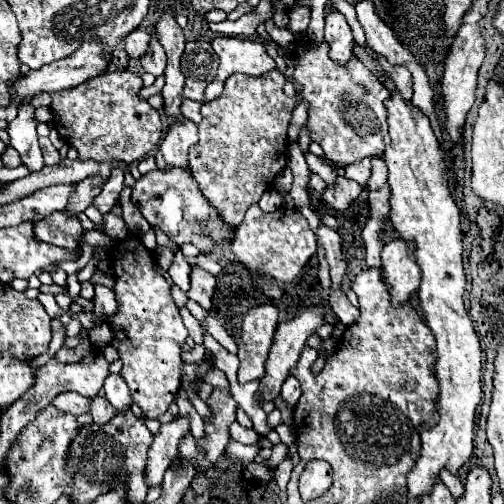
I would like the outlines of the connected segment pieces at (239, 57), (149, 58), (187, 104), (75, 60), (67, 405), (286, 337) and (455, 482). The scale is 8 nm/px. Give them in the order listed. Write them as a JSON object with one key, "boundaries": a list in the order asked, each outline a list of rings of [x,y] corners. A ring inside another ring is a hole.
{"boundaries":[[[[216,37],[212,41],[212,49],[220,57],[220,65],[216,79],[206,87],[206,101],[220,97],[224,81],[232,73],[262,75],[276,65],[274,59],[266,53],[264,43],[260,41],[248,41],[240,37]]],[[[154,35],[152,41],[150,41],[150,51],[148,51],[148,55],[142,57],[142,67],[144,67],[144,71],[152,73],[154,77],[164,75],[164,69],[166,69],[166,53],[164,53],[164,49],[160,47],[156,35]]],[[[184,99],[182,101],[182,115],[188,119],[188,121],[192,121],[192,123],[200,123],[200,119],[202,119],[202,115],[200,115],[200,103],[196,103],[196,101],[190,101],[190,99]]],[[[92,39],[92,41],[86,41],[82,43],[76,53],[72,53],[72,57],[66,57],[66,59],[60,59],[56,63],[50,63],[50,65],[44,65],[42,69],[38,71],[30,71],[28,75],[24,75],[24,79],[16,81],[14,83],[14,89],[16,89],[16,95],[18,95],[18,101],[30,101],[32,95],[36,95],[38,91],[62,91],[62,89],[70,89],[70,87],[76,87],[76,85],[82,85],[86,81],[90,81],[92,77],[100,75],[100,73],[106,73],[110,63],[106,55],[112,55],[112,51],[100,43],[98,39]]],[[[60,393],[60,397],[56,397],[52,401],[52,405],[60,411],[66,411],[66,413],[74,413],[74,415],[82,415],[82,413],[88,413],[88,399],[86,397],[80,397],[78,393]]],[[[308,305],[306,309],[300,311],[298,317],[294,317],[292,321],[286,321],[286,323],[280,323],[276,335],[274,335],[274,343],[270,347],[270,355],[268,355],[268,361],[266,361],[266,375],[260,379],[260,389],[258,389],[258,397],[262,403],[268,403],[268,401],[274,401],[278,395],[280,395],[280,387],[282,383],[286,381],[286,377],[290,375],[290,369],[298,363],[300,359],[300,353],[306,345],[306,337],[312,335],[320,325],[324,323],[324,309],[318,307],[318,305]]],[[[444,471],[444,473],[442,473],[442,483],[448,487],[448,491],[452,493],[452,497],[454,497],[454,499],[458,499],[458,497],[462,497],[462,495],[464,495],[464,485],[460,483],[460,479],[458,479],[458,477],[450,475],[448,471]]]]}

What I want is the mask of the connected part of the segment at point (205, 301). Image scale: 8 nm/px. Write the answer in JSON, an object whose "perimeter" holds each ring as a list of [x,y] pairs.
{"perimeter":[[[196,257],[186,258],[186,261],[192,266],[190,291],[186,295],[188,295],[188,299],[194,299],[200,307],[204,307],[206,311],[210,311],[210,307],[212,307],[212,293],[214,293],[214,287],[216,287],[216,279],[208,271],[204,271],[200,267],[194,267],[197,264]]]}

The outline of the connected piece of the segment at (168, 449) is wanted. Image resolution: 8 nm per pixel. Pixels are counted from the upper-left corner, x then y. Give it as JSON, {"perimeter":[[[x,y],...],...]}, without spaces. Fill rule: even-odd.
{"perimeter":[[[178,417],[160,427],[160,433],[154,437],[154,441],[148,449],[148,465],[144,469],[148,487],[162,485],[164,471],[178,457],[178,443],[188,431],[190,431],[190,425],[188,425],[186,417]]]}

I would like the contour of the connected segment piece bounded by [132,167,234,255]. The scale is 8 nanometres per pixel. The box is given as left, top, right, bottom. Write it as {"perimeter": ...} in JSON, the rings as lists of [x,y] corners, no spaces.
{"perimeter":[[[170,167],[168,171],[152,171],[136,181],[132,199],[140,207],[144,219],[152,227],[160,227],[178,247],[182,247],[184,243],[192,243],[206,255],[218,243],[226,243],[234,233],[234,227],[226,225],[216,209],[208,203],[208,199],[204,199],[190,171],[178,167]]]}

